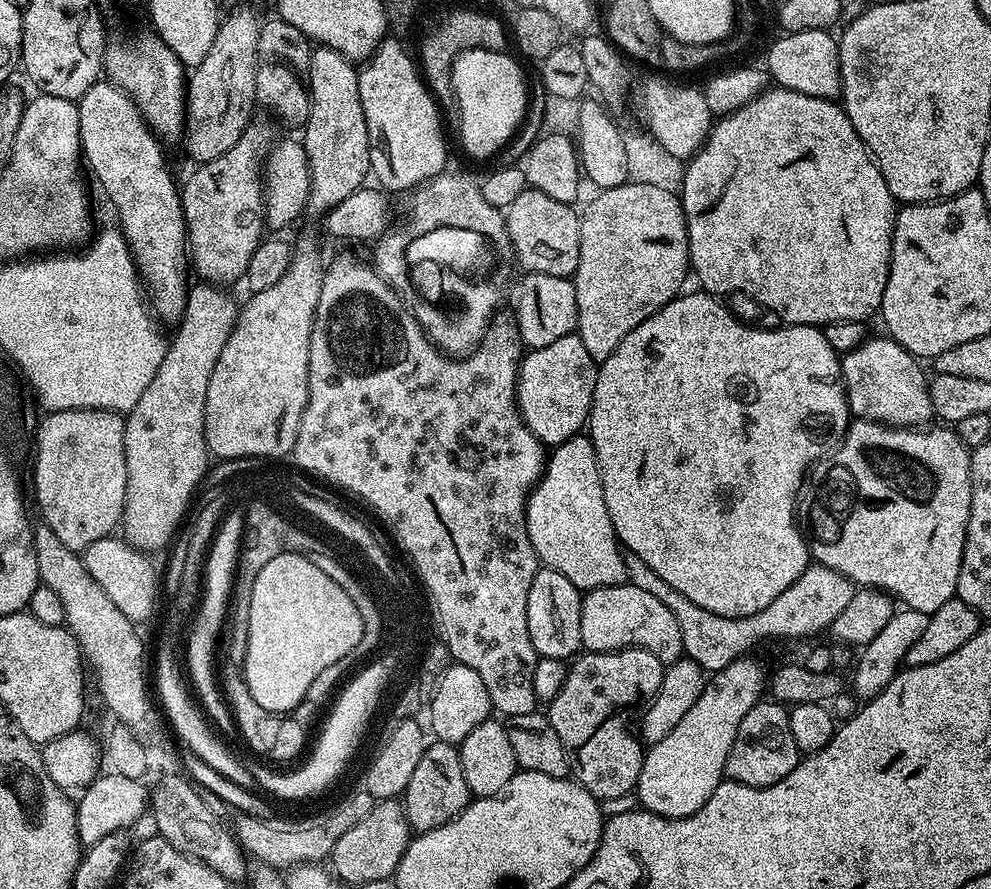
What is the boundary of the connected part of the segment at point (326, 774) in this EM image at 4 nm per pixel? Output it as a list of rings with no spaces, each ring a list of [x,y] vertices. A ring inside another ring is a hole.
[[[372,662],[369,668],[362,669],[352,681],[349,679],[343,685],[344,693],[340,697],[339,695],[335,697],[336,705],[333,706],[332,713],[329,714],[328,721],[325,722],[324,729],[316,740],[316,749],[313,750],[312,757],[297,772],[271,772],[268,768],[253,767],[251,769],[253,781],[284,800],[300,800],[303,796],[312,796],[315,792],[322,791],[327,784],[334,783],[339,778],[340,771],[347,766],[348,759],[351,758],[352,751],[355,750],[356,743],[364,732],[364,723],[367,722],[368,715],[371,712],[373,715],[377,707],[376,688],[382,690],[382,682],[378,680],[380,672],[382,666],[378,662]]]

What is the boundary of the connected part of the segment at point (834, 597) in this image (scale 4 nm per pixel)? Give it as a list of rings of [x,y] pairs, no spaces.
[[[627,553],[624,564],[629,583],[646,594],[654,594],[674,614],[681,631],[684,656],[710,674],[720,672],[730,662],[747,655],[752,650],[750,648],[762,640],[778,636],[800,638],[827,631],[834,619],[846,610],[847,603],[856,591],[855,583],[845,578],[841,572],[821,564],[812,564],[782,594],[778,594],[765,610],[747,615],[746,618],[726,618],[695,606],[690,598],[683,597],[674,586],[667,585],[637,555]]]

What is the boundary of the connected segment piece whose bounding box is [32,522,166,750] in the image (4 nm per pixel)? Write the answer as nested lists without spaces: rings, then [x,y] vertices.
[[[43,522],[37,523],[35,525],[35,528],[32,532],[32,551],[35,554],[35,561],[38,563],[38,574],[41,581],[41,584],[44,584],[50,588],[54,592],[54,594],[57,594],[58,598],[62,601],[62,608],[64,612],[64,621],[65,625],[67,626],[69,632],[75,637],[75,639],[79,642],[81,653],[83,654],[83,657],[85,658],[85,661],[89,664],[89,667],[94,670],[94,674],[96,676],[96,682],[98,684],[98,690],[100,692],[100,696],[105,704],[105,706],[108,708],[109,712],[114,716],[114,720],[119,723],[125,725],[129,730],[136,736],[138,742],[140,742],[146,749],[150,750],[158,745],[160,745],[164,740],[164,728],[166,732],[166,726],[164,723],[163,715],[161,714],[161,711],[159,710],[159,707],[155,704],[155,701],[150,701],[150,698],[152,699],[151,693],[150,693],[150,682],[148,679],[148,682],[146,680],[146,670],[144,668],[144,644],[139,636],[139,634],[136,632],[135,623],[126,618],[124,614],[120,610],[118,610],[117,606],[114,605],[114,602],[110,601],[110,598],[107,597],[106,592],[102,590],[100,586],[98,586],[97,583],[94,582],[92,578],[90,578],[90,574],[86,570],[84,566],[83,559],[79,556],[79,553],[72,552],[69,550],[67,546],[65,546],[65,543],[62,542],[60,538],[48,526],[46,526]]]

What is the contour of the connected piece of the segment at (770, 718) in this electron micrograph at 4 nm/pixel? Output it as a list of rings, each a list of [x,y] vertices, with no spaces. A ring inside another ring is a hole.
[[[761,702],[754,705],[750,714],[742,718],[742,726],[738,726],[738,734],[734,738],[734,746],[730,746],[730,754],[726,758],[724,775],[727,779],[737,780],[746,786],[765,788],[790,774],[794,766],[802,759],[800,747],[794,742],[794,734],[790,734],[789,709],[779,702]]]

